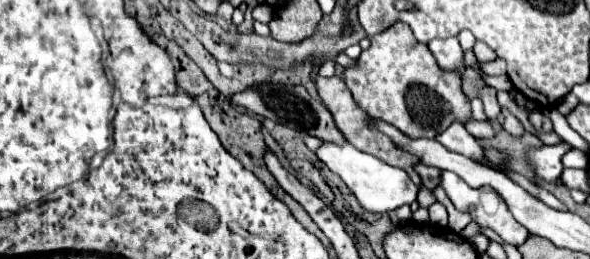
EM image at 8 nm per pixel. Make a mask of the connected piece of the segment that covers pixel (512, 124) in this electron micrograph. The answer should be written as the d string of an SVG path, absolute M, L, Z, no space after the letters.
M502 109L502 114L504 116L503 129L508 133L513 133L513 135L521 135L525 129L513 114L511 114L507 109Z

